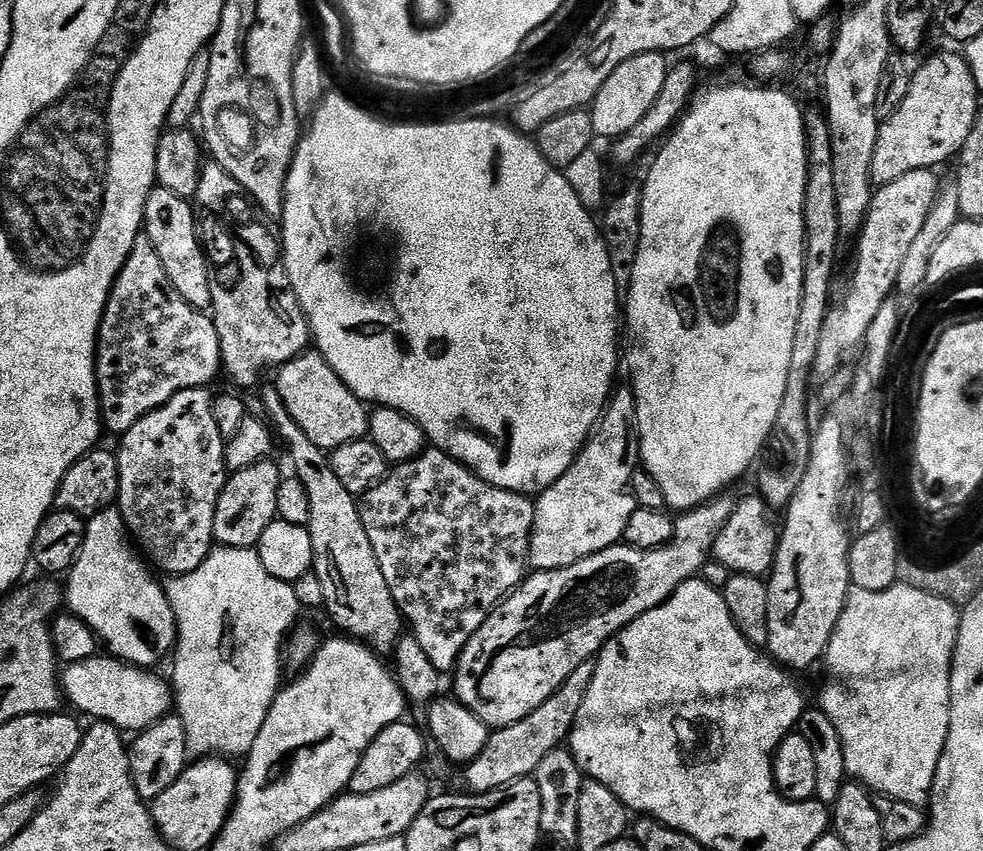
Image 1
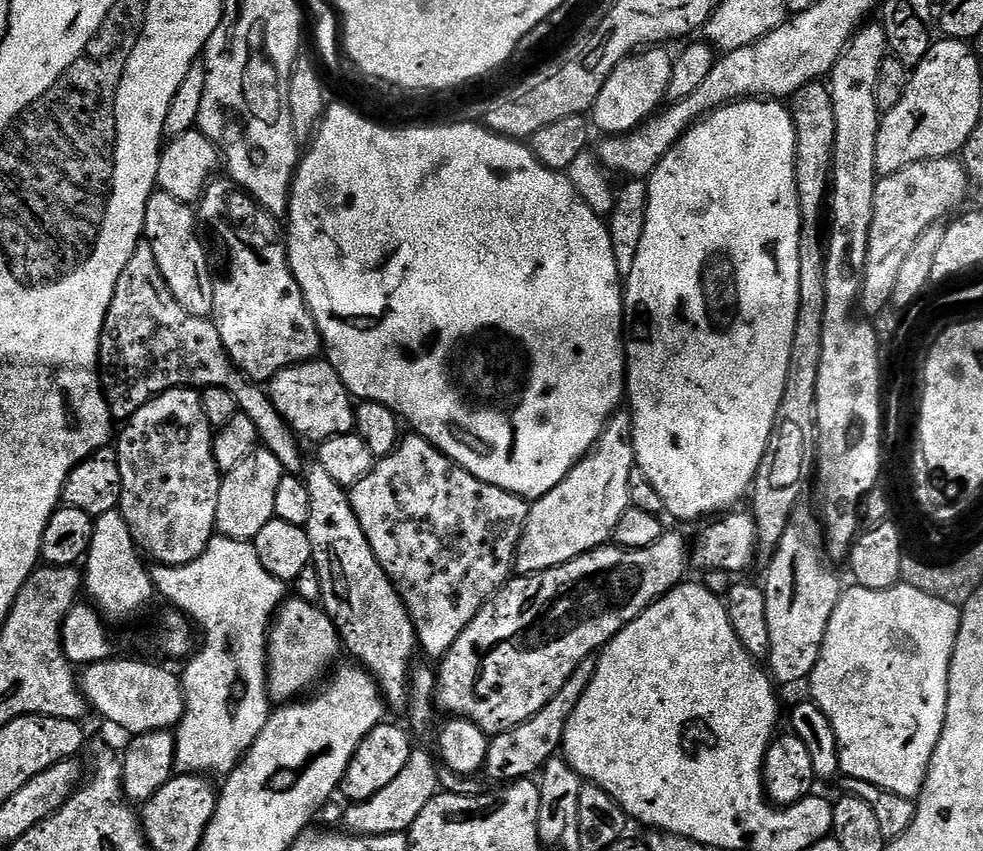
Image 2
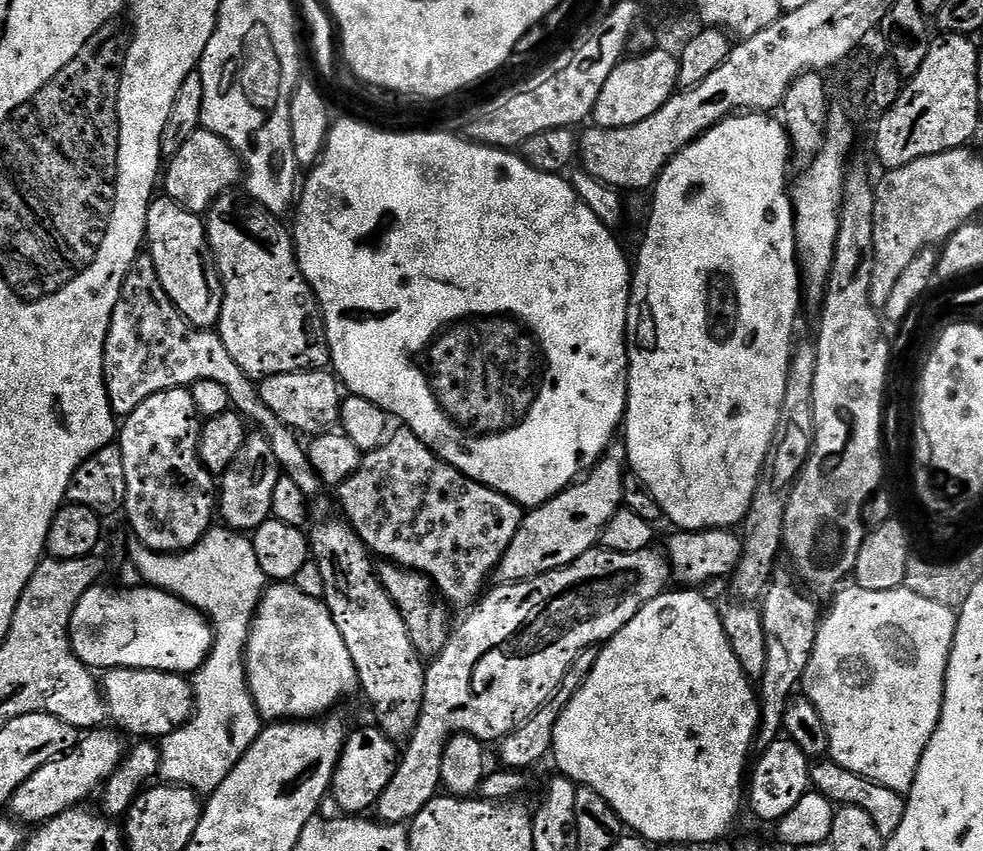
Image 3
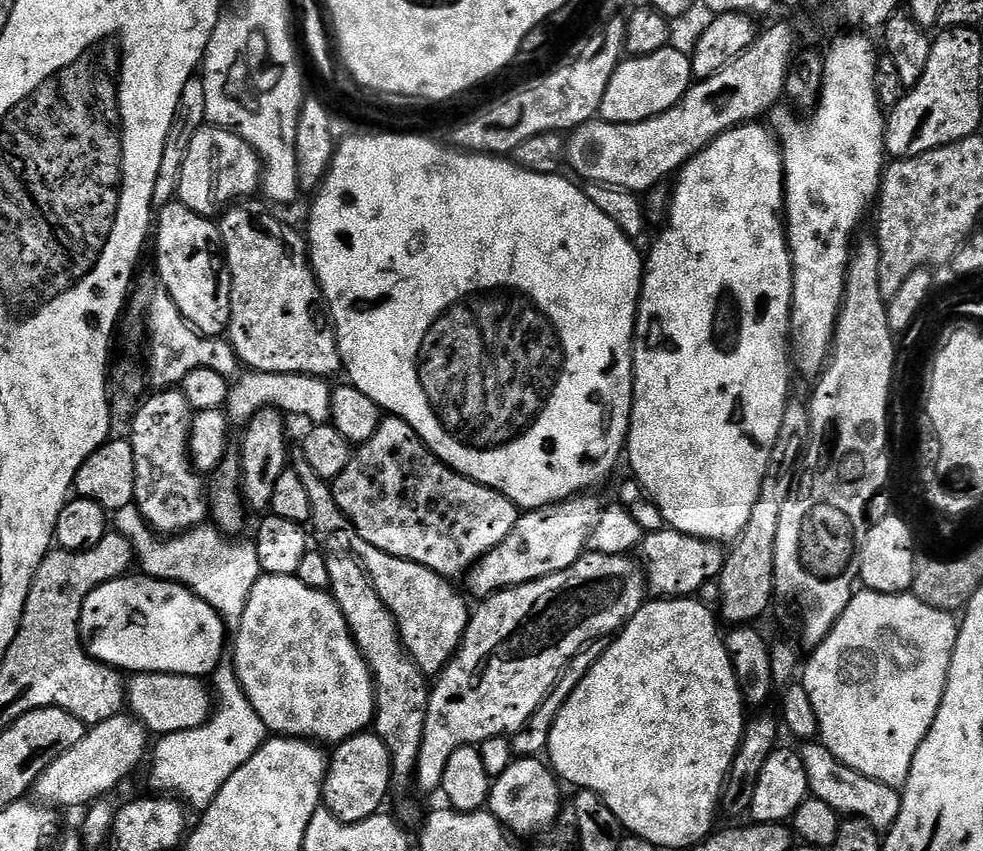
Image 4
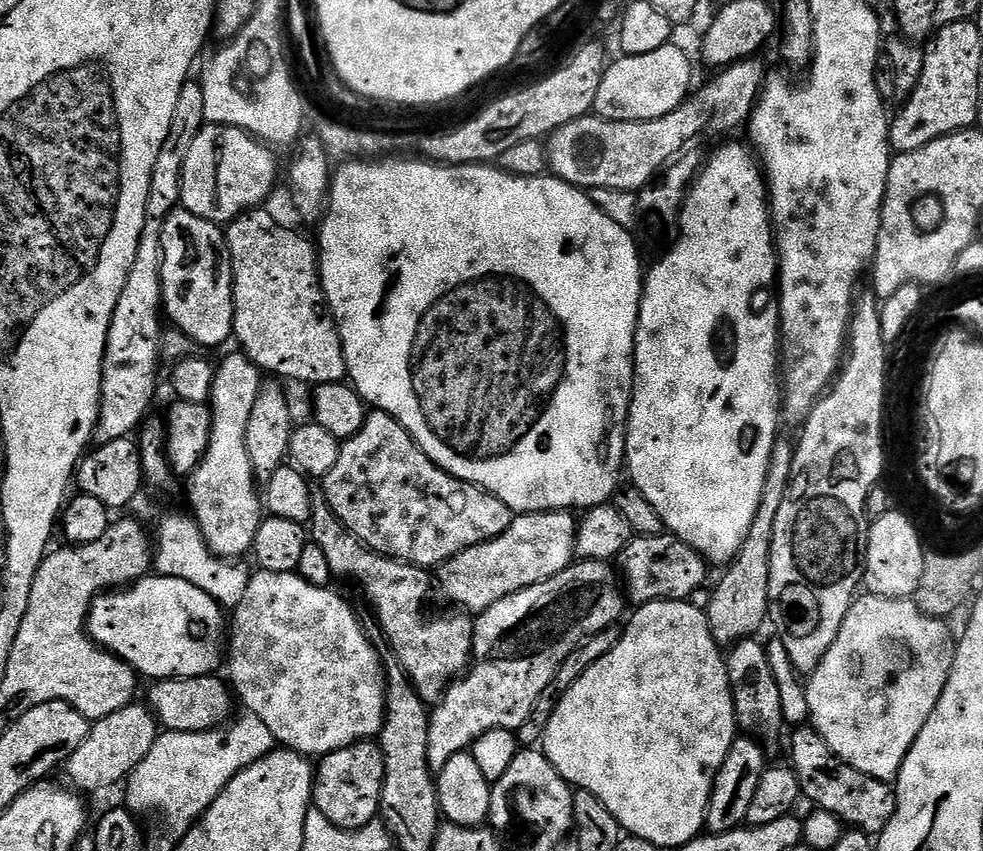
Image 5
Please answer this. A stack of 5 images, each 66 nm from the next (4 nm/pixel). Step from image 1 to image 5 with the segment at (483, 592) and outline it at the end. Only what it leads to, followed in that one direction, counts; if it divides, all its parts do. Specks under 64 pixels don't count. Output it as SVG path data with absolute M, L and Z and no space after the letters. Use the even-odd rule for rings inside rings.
M379 410L369 411L368 416L364 419L362 430L358 430L358 434L354 434L348 440L341 443L338 463L334 466L334 470L330 470L330 474L324 476L322 491L326 502L334 510L334 514L338 514L338 518L342 518L344 525L346 525L364 545L368 548L373 548L382 556L390 556L393 560L398 560L406 564L414 564L425 570L435 569L437 566L445 564L450 558L462 554L462 550L466 550L470 546L478 546L482 542L492 540L496 536L502 535L502 533L511 526L514 519L512 509L506 507L497 496L485 492L483 488L480 488L476 484L454 478L446 470L439 468L437 464L418 447L416 439L412 437L394 417Z

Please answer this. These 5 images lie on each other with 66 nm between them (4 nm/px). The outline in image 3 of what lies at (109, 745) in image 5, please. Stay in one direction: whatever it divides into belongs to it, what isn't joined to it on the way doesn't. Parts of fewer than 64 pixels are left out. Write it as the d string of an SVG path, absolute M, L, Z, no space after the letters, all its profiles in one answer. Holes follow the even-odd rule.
M92 730L81 735L72 749L34 770L34 774L18 786L12 795L10 812L21 825L39 826L58 818L58 814L83 805L87 796L96 796L103 789L126 755L126 745L114 733L104 731Z

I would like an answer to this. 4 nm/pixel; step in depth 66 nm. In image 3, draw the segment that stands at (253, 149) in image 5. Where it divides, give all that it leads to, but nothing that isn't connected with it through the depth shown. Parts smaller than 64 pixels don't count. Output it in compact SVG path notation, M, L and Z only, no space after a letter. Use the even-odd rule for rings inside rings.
M197 130L186 138L182 150L170 157L162 176L162 188L174 202L197 214L207 213L214 201L235 189L242 180L242 165L238 153L218 134Z

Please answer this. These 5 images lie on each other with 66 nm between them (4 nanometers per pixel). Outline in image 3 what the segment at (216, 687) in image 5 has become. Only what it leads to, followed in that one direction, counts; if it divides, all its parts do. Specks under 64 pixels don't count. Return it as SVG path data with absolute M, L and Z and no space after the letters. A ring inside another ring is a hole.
M112 668L102 676L108 715L134 738L163 738L188 723L194 715L191 683L183 675L152 669Z

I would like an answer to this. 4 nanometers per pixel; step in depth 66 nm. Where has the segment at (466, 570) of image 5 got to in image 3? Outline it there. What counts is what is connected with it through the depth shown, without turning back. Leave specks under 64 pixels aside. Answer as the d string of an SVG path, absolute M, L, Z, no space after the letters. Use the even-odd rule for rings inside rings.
M613 443L612 447L604 454L604 459L591 469L575 484L564 489L545 504L531 509L524 517L524 523L520 525L518 534L514 534L514 542L506 550L504 557L500 559L498 576L504 582L519 582L531 580L533 576L544 576L559 568L565 568L573 564L582 554L591 552L593 548L601 543L604 528L614 518L617 508L621 507L624 499L624 477L626 475L626 449L623 443Z

